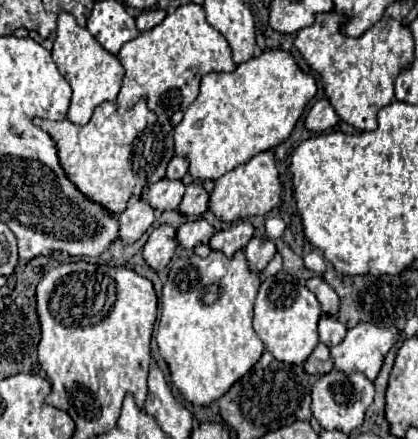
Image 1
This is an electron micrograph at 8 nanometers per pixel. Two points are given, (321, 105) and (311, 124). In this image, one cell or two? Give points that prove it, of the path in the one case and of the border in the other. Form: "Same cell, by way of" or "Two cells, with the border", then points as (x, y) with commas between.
Same cell, by way of (311, 122)

